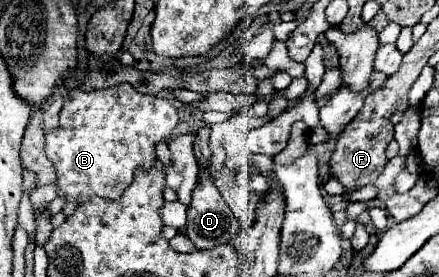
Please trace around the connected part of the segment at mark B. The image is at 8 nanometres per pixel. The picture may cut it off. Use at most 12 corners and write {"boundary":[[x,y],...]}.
{"boundary":[[130,84],[70,90],[58,194],[116,200],[178,112]]}

